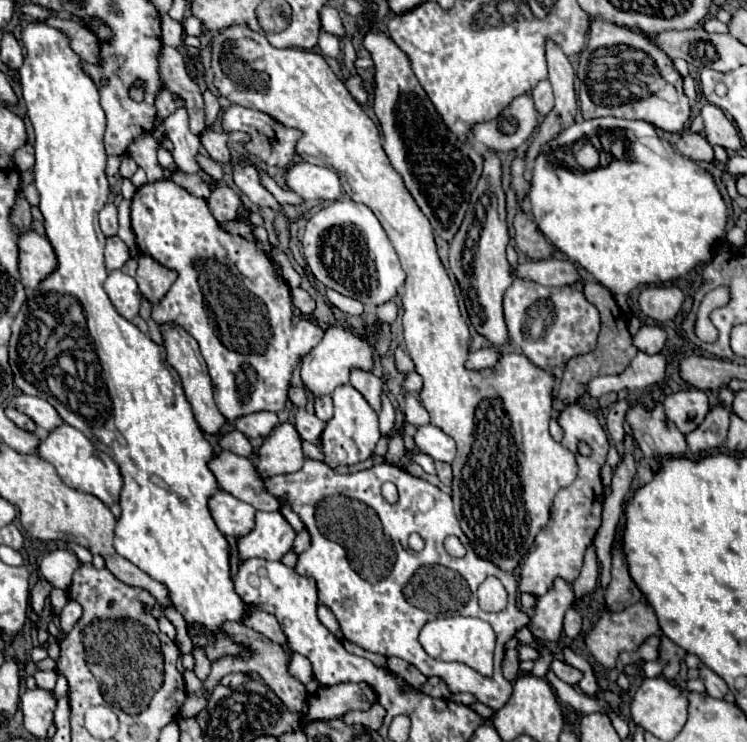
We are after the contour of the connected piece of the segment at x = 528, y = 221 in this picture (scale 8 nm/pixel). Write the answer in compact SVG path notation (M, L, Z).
M521 206L517 210L517 214L515 214L513 226L515 226L515 242L517 242L517 248L529 260L545 260L545 258L549 258L553 254L555 248L539 232L535 220L525 210L521 210Z

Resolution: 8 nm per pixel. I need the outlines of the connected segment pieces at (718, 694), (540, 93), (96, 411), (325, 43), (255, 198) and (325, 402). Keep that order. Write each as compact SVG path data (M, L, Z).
M699 666L699 678L703 680L705 688L707 688L707 694L713 696L713 698L723 698L727 694L727 684L723 678L719 678L713 670L709 670L707 666Z
M543 80L539 82L533 90L531 90L531 98L533 98L533 104L535 104L535 110L541 114L541 116L547 116L551 110L553 110L553 90L551 90L551 84L549 80Z
M29 22L23 32L21 32L21 38L23 38L23 44L27 48L27 56L25 56L25 62L23 66L19 68L19 76L21 76L21 88L23 88L23 100L25 100L25 106L27 106L27 114L29 114L29 120L35 128L35 170L33 170L33 176L35 176L35 186L39 190L39 196L41 196L41 212L43 212L43 218L45 218L45 230L47 230L47 238L51 240L53 248L55 248L55 254L57 254L57 260L59 260L59 266L57 270L45 278L35 292L29 294L27 302L21 306L15 322L13 322L13 336L11 336L11 342L9 342L9 364L13 368L13 376L15 376L15 384L29 396L39 396L43 400L47 400L57 412L59 416L63 418L65 424L77 428L79 432L83 432L101 452L109 454L117 466L121 468L121 474L123 474L123 492L121 492L121 518L117 522L117 528L115 528L115 552L127 560L131 560L137 568L141 568L143 572L147 572L153 580L161 582L167 590L169 590L169 600L171 600L171 606L185 618L187 622L187 630L191 632L193 624L197 624L203 634L197 634L197 636L191 636L193 640L193 648L201 648L207 658L211 662L219 660L221 656L239 656L243 646L233 642L229 638L229 634L221 632L221 624L223 622L243 622L243 614L245 612L253 612L255 606L247 604L233 588L233 578L231 578L231 568L229 568L229 542L227 538L219 532L217 524L213 522L211 518L211 512L209 512L209 498L213 494L217 494L221 488L213 476L213 472L209 470L209 462L215 458L215 452L213 452L213 446L205 440L205 436L201 434L199 430L199 424L195 422L193 418L193 410L191 410L191 404L187 401L185 394L183 394L183 388L181 381L177 376L175 376L175 370L171 366L167 366L165 362L165 348L155 344L147 334L143 334L133 322L129 322L127 318L123 318L111 304L107 292L103 290L103 282L107 278L107 270L105 270L105 262L103 262L103 250L105 250L105 236L101 234L101 228L99 228L99 220L97 220L97 214L99 210L107 204L107 196L109 196L109 182L107 182L107 174L105 174L105 164L107 164L107 154L105 154L105 148L103 148L103 134L105 134L105 112L99 104L99 90L95 86L95 82L89 78L89 74L85 74L83 66L81 66L81 58L77 52L73 52L71 48L71 42L67 38L67 34L59 28L53 28L45 22Z
M321 30L321 36L319 36L319 50L321 50L323 56L337 58L339 52L341 52L341 46L339 46L339 40L337 40L333 34Z
M233 164L233 178L235 178L235 184L241 190L241 194L247 196L247 200L251 200L253 204L269 206L271 210L281 210L281 206L273 198L273 194L261 184L259 172L255 168Z
M321 396L315 400L315 414L323 422L329 422L329 418L333 418L333 402L329 396Z

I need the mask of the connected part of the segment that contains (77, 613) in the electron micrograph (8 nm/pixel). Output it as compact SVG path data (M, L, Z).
M69 600L67 606L61 612L61 628L63 628L63 632L69 632L77 624L79 618L81 618L81 604Z

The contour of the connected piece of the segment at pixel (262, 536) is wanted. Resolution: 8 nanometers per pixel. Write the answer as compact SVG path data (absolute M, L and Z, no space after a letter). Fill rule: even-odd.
M257 512L255 530L237 540L241 560L249 558L265 558L265 560L281 560L295 542L297 532L291 524L277 512Z

